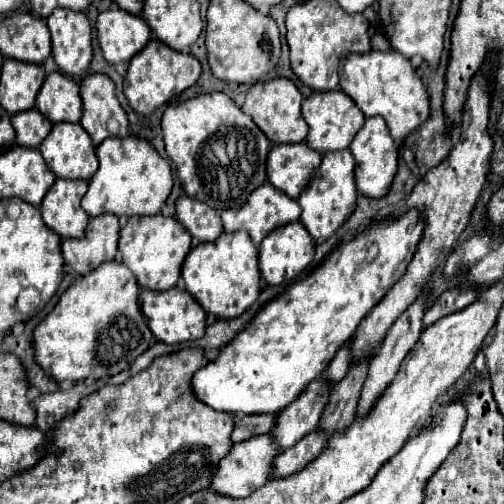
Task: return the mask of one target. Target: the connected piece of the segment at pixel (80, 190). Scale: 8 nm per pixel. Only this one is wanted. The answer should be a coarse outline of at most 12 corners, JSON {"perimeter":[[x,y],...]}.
{"perimeter":[[55,179],[41,203],[43,221],[83,237],[83,179]]}

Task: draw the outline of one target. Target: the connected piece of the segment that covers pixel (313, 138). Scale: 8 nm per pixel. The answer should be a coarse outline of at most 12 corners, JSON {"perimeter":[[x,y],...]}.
{"perimeter":[[339,89],[303,101],[305,141],[319,153],[347,149],[365,115]]}

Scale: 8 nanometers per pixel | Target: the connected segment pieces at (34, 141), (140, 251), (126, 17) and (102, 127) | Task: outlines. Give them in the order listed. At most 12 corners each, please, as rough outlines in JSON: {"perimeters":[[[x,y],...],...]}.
{"perimeters":[[[27,109],[13,115],[17,145],[35,149],[51,121]],[[167,215],[129,217],[121,261],[139,285],[177,285],[191,235]],[[123,9],[97,17],[107,63],[129,61],[151,37],[149,25]],[[101,73],[81,81],[81,125],[93,145],[129,135],[115,83]]]}

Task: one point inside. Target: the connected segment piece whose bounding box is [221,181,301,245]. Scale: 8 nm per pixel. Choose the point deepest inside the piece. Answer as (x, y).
(266, 209)

